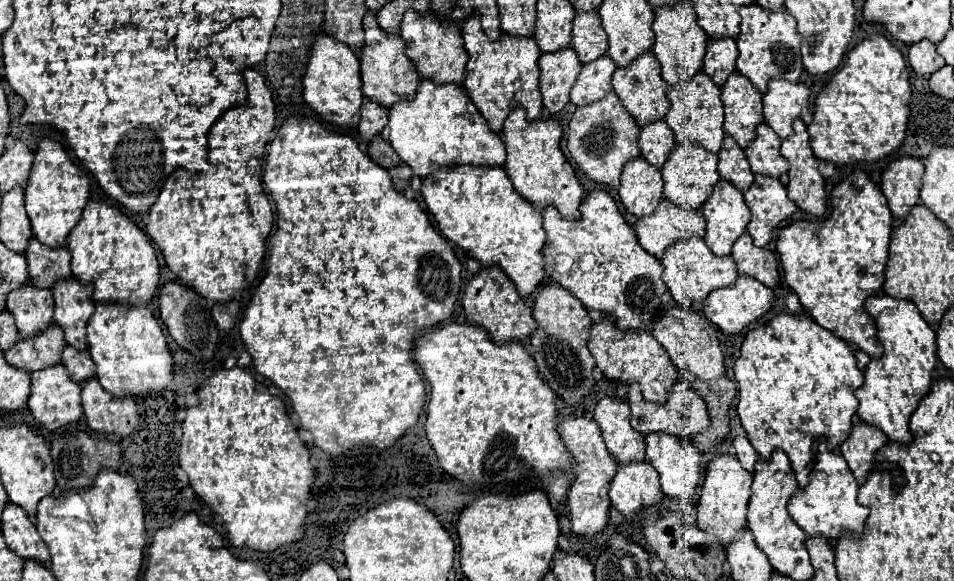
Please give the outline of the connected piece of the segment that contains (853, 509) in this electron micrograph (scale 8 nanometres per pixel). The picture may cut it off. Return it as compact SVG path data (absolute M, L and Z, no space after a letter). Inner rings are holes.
M820 438L814 470L808 476L808 484L804 488L798 488L798 492L790 498L788 514L808 536L820 534L834 544L844 530L852 530L860 534L864 528L868 508L858 504L856 496L858 496L858 482L854 480L854 474L850 472L844 456L830 450L828 442Z

